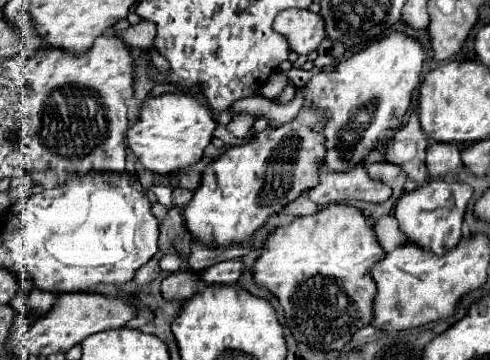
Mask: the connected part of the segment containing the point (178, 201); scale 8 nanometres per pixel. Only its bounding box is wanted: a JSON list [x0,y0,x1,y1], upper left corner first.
[171,187,193,207]

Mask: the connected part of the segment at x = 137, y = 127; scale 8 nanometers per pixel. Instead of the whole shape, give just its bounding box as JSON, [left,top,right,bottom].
[127,91,215,175]

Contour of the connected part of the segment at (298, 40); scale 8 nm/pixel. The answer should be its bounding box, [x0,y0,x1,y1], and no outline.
[273,9,325,55]

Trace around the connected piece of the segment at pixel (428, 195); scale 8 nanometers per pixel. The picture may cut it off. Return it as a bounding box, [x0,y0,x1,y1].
[395,179,473,255]

